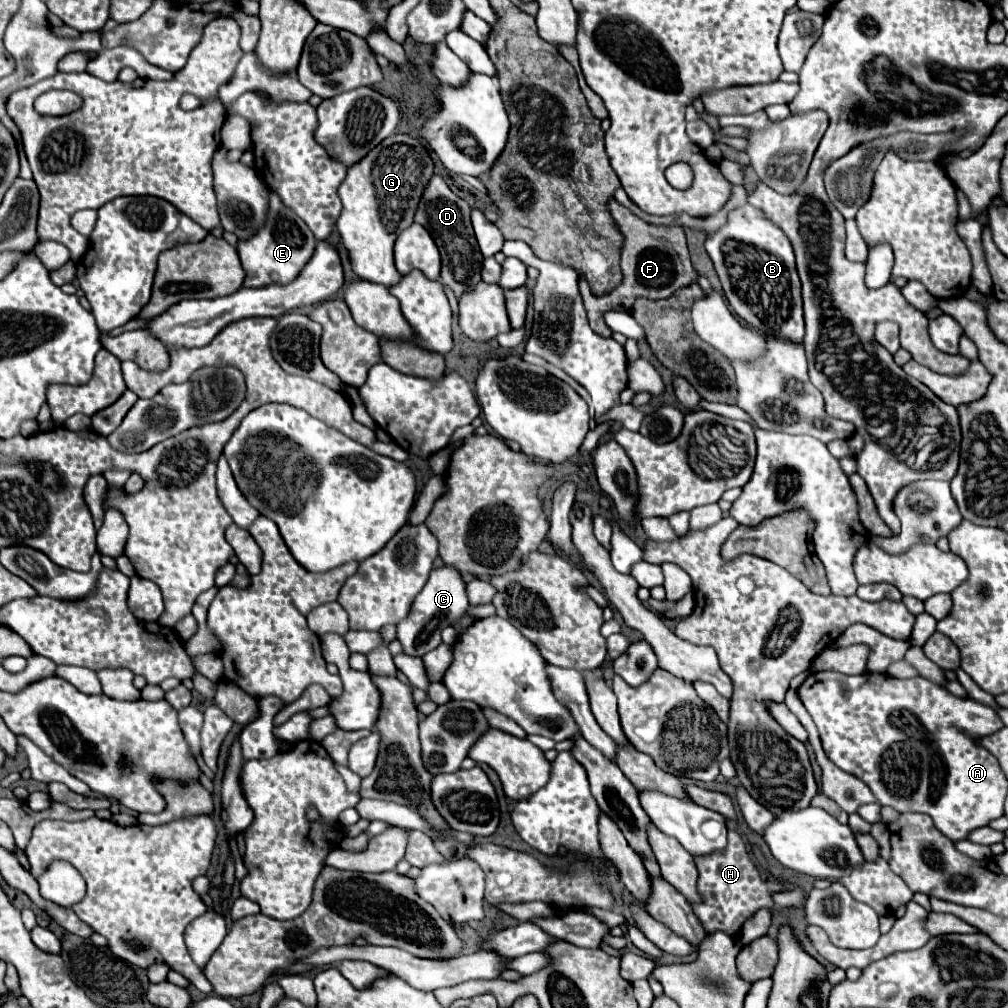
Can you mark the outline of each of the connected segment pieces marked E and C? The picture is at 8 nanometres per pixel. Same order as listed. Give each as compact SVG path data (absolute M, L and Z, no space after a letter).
M271 192L271 202L269 202L269 218L265 226L251 236L249 240L239 240L237 252L245 270L245 288L259 288L259 286L269 286L269 284L287 284L301 274L305 268L305 262L313 256L315 250L315 236L309 230L309 226L297 218L295 212L291 212L287 206L281 206L281 200L275 192Z
M451 566L433 568L431 576L425 584L425 588L417 594L409 616L397 624L397 638L403 644L403 652L411 656L425 656L429 650L437 648L441 644L441 632L445 626L451 624L451 620L461 618L469 608L467 596L465 596L465 580L459 570Z

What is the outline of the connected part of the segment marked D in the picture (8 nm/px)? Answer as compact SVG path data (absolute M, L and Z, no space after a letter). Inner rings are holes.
M437 174L429 180L429 184L423 192L421 204L417 208L417 214L415 214L415 222L421 222L429 230L429 234L433 236L433 240L441 252L439 280L443 284L447 284L457 298L461 294L473 290L473 286L477 286L481 282L481 262L485 260L477 246L469 214L471 214L471 208L467 206L467 202L463 198L455 196L451 192L451 188L443 182L443 178Z

